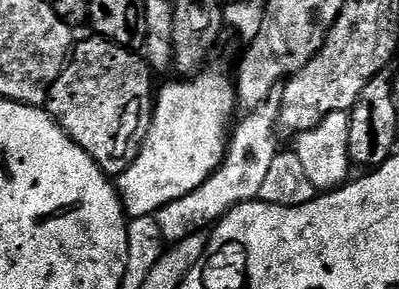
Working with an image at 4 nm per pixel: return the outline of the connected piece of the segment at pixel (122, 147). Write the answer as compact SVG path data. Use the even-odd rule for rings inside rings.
M91 37L75 43L67 66L50 88L46 109L105 174L119 176L134 164L148 135L154 109L154 74L139 53L106 38Z

